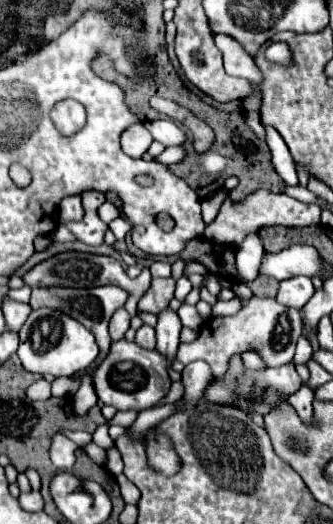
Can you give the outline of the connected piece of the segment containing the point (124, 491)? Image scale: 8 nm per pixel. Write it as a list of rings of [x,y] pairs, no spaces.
[[[124,474],[116,476],[116,481],[125,504],[136,505],[141,495],[139,489]]]

